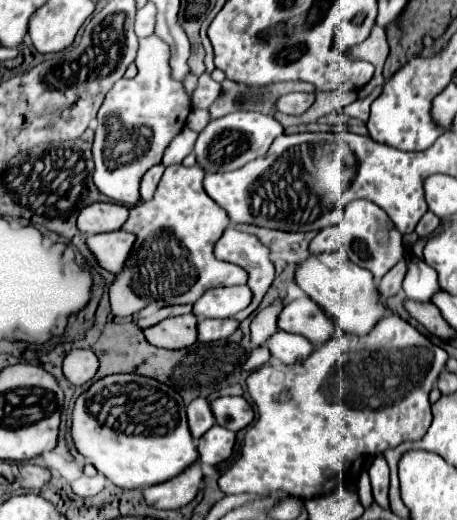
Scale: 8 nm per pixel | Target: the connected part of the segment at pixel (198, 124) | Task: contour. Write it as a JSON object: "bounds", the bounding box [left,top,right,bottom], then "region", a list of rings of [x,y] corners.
{"bounds":[186,109,210,133],"region":[[[192,109],[190,115],[188,115],[188,121],[186,121],[186,127],[200,133],[206,127],[208,121],[210,121],[210,115],[208,115],[206,109]]]}

